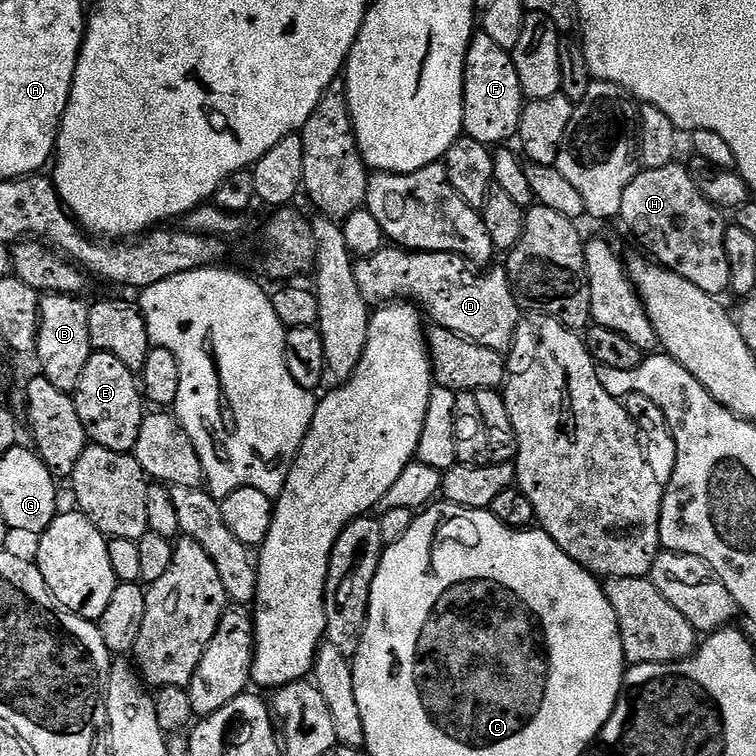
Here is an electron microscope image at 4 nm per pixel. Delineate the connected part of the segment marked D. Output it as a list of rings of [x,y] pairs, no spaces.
[[[385,246],[373,256],[355,261],[354,278],[370,306],[411,302],[435,327],[454,330],[478,346],[507,354],[520,329],[522,305],[512,293],[507,267],[496,267],[477,270],[453,252],[409,252],[399,246]]]

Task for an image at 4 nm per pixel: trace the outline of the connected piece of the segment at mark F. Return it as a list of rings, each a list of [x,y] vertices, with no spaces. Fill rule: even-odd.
[[[483,30],[472,37],[464,63],[464,130],[463,135],[489,146],[500,146],[520,130],[526,97],[511,51],[493,42]]]

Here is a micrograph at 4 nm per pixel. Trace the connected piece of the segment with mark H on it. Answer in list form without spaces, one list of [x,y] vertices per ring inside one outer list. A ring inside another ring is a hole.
[[[673,162],[661,168],[644,168],[643,170],[637,171],[636,176],[630,182],[630,186],[626,186],[626,194],[622,194],[622,210],[620,211],[619,219],[621,221],[624,220],[625,226],[636,235],[637,242],[649,252],[647,255],[655,263],[659,264],[661,268],[668,268],[674,274],[686,278],[686,282],[694,282],[694,286],[698,286],[698,290],[706,290],[706,294],[720,298],[723,297],[722,294],[724,291],[727,293],[731,289],[730,258],[727,257],[726,250],[726,232],[730,224],[728,220],[724,221],[724,216],[725,213],[713,206],[704,197],[702,190],[698,190],[698,186],[694,182],[694,178],[688,173],[687,167],[683,163]]]

